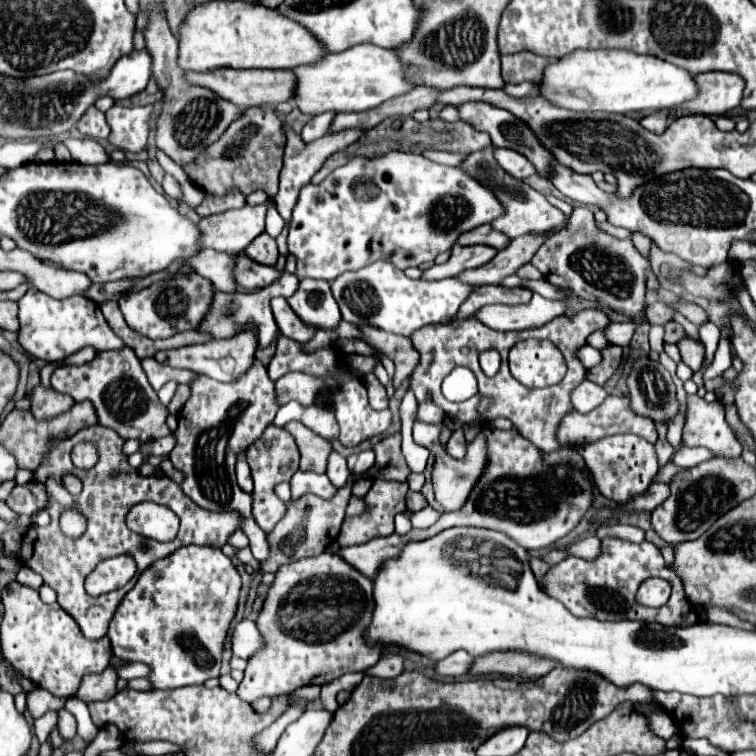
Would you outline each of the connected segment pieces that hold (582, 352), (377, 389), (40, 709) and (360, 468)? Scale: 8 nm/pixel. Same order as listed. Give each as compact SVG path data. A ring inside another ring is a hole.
M582 346L576 355L578 360L580 360L586 368L592 368L592 366L596 366L596 364L602 360L600 352L598 352L596 348L592 348L592 346Z
M366 374L364 376L364 384L368 388L370 406L374 410L386 410L388 408L388 396L386 396L386 388L378 382L378 378L374 374Z
M34 688L26 694L28 698L28 712L32 718L40 718L44 716L48 710L54 708L64 708L64 698L54 698L50 692L42 690L42 688Z
M372 450L348 456L348 466L350 466L352 474L362 474L362 472L370 470L372 464L374 464L374 452Z

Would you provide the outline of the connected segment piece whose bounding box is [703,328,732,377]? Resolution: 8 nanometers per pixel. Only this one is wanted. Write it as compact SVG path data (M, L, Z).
M721 329L721 338L718 344L718 348L714 354L714 360L710 366L706 369L703 377L717 377L722 374L726 369L732 365L732 355L729 347L729 335L728 329Z

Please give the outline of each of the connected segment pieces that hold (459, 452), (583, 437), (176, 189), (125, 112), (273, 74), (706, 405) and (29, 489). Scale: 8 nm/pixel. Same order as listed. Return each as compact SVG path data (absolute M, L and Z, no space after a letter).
M458 428L458 430L452 432L452 436L448 440L448 446L446 446L446 452L452 458L464 458L464 454L466 454L466 438L464 438L462 428Z
M608 396L602 402L602 406L594 408L590 414L578 414L576 410L570 410L570 414L562 418L556 430L556 438L558 442L562 442L562 446L576 448L576 446L588 446L590 442L598 442L598 438L606 438L614 434L628 434L628 432L644 436L652 444L656 442L656 426L650 418L642 418L640 414L634 414L634 410L630 408L630 400L626 396Z
M166 174L166 176L164 176L164 182L162 182L162 188L164 188L164 192L166 192L170 198L174 198L176 202L182 202L182 188L180 188L180 184L178 184L178 180L176 180L174 176Z
M112 106L106 112L106 122L110 126L110 144L120 150L140 152L148 142L148 118L152 114L152 106L142 108L122 108Z
M218 68L212 72L186 72L186 82L202 86L218 94L220 98L236 104L238 108L250 108L250 106L276 106L280 102L286 102L292 98L294 92L294 74L288 70L232 70L232 68Z
M696 394L686 396L682 444L688 448L702 446L716 456L726 458L738 458L742 452L740 442L734 438L734 432L724 418L724 406L718 406L718 402L706 402Z
M30 480L24 486L14 486L10 496L6 498L6 504L16 512L16 514L36 514L46 506L46 490Z

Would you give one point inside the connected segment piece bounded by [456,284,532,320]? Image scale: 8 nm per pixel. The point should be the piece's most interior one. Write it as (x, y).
(488, 294)

